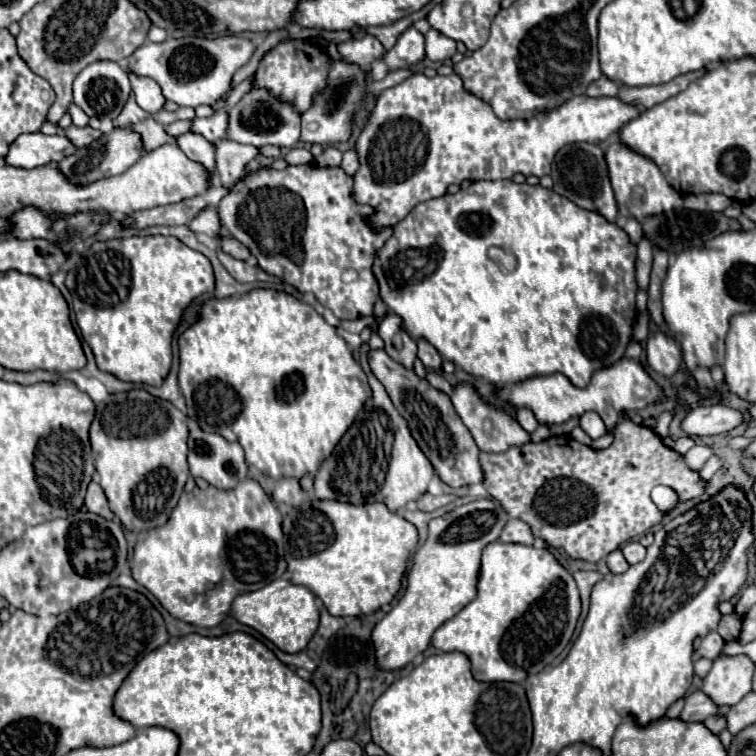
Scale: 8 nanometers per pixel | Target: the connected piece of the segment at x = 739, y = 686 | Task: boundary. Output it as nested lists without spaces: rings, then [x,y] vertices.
[[[719,655],[703,679],[703,691],[717,705],[735,705],[751,691],[755,663],[747,655]]]

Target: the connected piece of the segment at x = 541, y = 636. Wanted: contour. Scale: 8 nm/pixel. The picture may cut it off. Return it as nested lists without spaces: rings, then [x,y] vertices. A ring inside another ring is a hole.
[[[495,541],[491,545],[487,545],[483,549],[483,559],[481,559],[481,575],[483,579],[479,579],[479,585],[477,585],[477,597],[465,605],[455,617],[451,617],[449,621],[445,621],[435,633],[433,633],[433,647],[439,649],[439,651],[461,651],[469,657],[471,665],[473,665],[473,675],[475,679],[479,681],[515,681],[515,683],[521,683],[529,677],[531,669],[533,669],[533,675],[543,671],[547,665],[551,665],[555,661],[555,657],[565,649],[565,645],[569,643],[573,631],[575,631],[575,625],[577,625],[577,617],[581,613],[581,601],[579,601],[579,591],[577,591],[577,585],[571,577],[571,573],[567,569],[563,569],[557,559],[547,551],[547,549],[535,549],[535,547],[529,547],[529,545],[515,545],[515,543],[501,543],[501,541]]]

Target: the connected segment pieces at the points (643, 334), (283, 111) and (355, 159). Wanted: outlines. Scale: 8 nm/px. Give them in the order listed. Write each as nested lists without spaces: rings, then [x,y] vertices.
[[[641,311],[639,313],[639,319],[637,319],[632,333],[632,340],[639,341],[639,343],[645,343],[647,339],[647,327],[649,327],[649,311]]]
[[[255,87],[247,91],[241,97],[241,101],[229,109],[227,139],[245,145],[255,145],[255,147],[275,145],[281,149],[291,149],[293,145],[299,143],[299,121],[301,115],[299,111],[295,111],[293,103],[283,103],[281,99],[275,99],[269,91]]]
[[[345,151],[341,169],[343,169],[347,175],[355,175],[355,171],[359,169],[359,155],[357,155],[357,151]]]

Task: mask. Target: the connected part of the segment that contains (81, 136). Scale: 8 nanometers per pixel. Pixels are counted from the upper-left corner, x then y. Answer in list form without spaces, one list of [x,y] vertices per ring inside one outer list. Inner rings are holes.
[[[69,125],[67,129],[63,129],[63,135],[67,139],[71,139],[71,143],[81,149],[81,147],[87,147],[93,139],[97,139],[101,135],[101,131],[95,131],[91,129],[89,125],[87,127],[75,127],[75,125]]]

